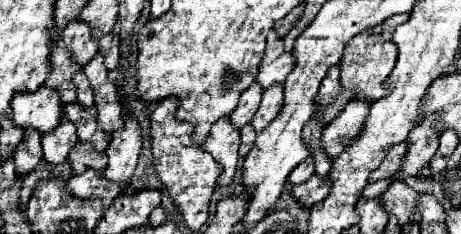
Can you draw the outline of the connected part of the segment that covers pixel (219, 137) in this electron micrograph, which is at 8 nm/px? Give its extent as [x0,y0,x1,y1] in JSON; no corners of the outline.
[201,117,239,187]

